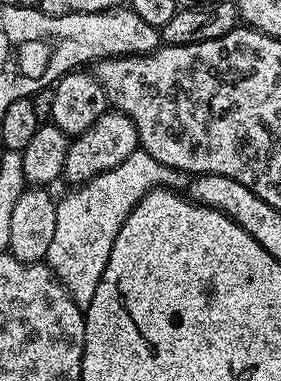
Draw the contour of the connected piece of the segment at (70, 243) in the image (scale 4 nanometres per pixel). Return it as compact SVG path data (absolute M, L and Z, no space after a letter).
M140 150L129 154L121 166L113 166L113 170L105 170L105 174L97 174L87 183L78 185L64 200L56 203L57 226L45 263L55 271L55 277L63 283L77 307L85 310L89 302L93 302L97 282L101 282L101 274L105 274L105 266L109 262L113 242L117 242L117 234L125 218L129 218L141 198L155 188L179 186L175 184L183 186L188 180L188 173L165 166L165 162L157 162L153 154Z

